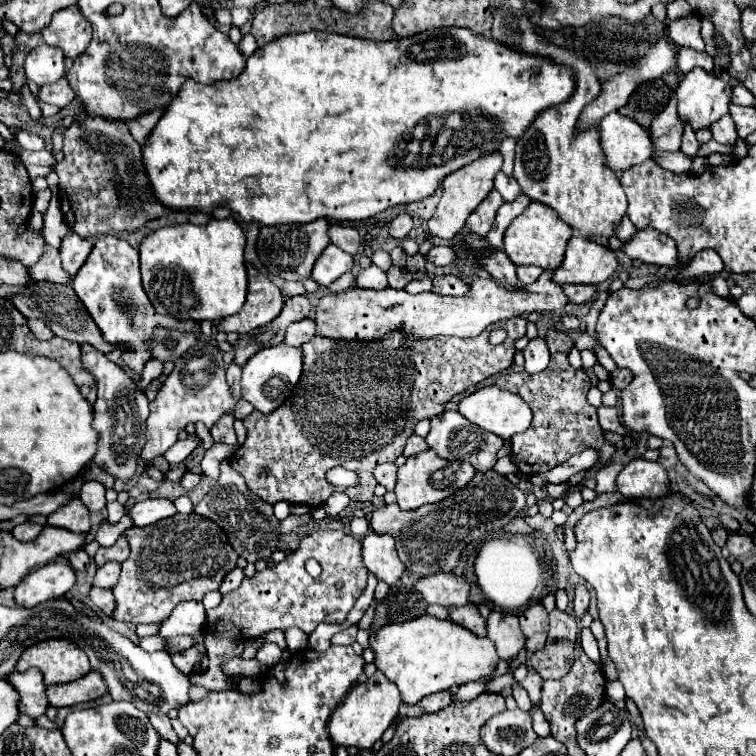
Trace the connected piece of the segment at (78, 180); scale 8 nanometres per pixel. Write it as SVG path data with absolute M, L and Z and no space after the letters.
M78 117L64 133L64 161L56 163L54 171L60 177L60 209L72 231L84 239L94 239L98 235L114 235L120 231L134 231L146 223L160 219L170 213L152 193L148 177L142 167L142 147L132 139L126 123L110 121L100 117Z

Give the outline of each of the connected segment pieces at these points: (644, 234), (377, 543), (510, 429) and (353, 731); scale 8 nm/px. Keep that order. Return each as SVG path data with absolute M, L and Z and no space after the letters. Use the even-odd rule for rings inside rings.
M652 227L636 231L628 241L624 241L622 253L626 253L630 259L640 259L642 263L654 263L654 265L674 267L678 261L676 243L672 243L668 235L652 231Z
M368 533L362 541L362 559L368 571L388 585L394 585L404 573L404 565L398 559L396 541L392 535Z
M482 387L460 401L460 413L484 431L496 433L502 439L510 439L522 433L532 423L532 411L528 403L504 389Z
M376 671L366 683L358 683L356 687L352 687L346 699L330 715L328 733L332 743L356 749L372 749L372 745L382 737L382 733L398 715L400 703L402 699L398 687L382 671Z

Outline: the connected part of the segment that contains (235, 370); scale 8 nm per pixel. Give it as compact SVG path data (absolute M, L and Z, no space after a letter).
M232 361L226 372L226 377L228 384L232 391L234 391L234 395L236 395L236 397L240 395L240 375L242 375L242 367L240 367L240 365L236 365L236 363Z

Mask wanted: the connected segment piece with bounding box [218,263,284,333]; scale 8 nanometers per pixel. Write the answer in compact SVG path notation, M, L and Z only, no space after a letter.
M246 265L248 269L248 295L240 313L230 315L220 321L218 331L230 333L250 333L256 327L270 323L284 307L284 297L280 289L262 275L254 265Z

